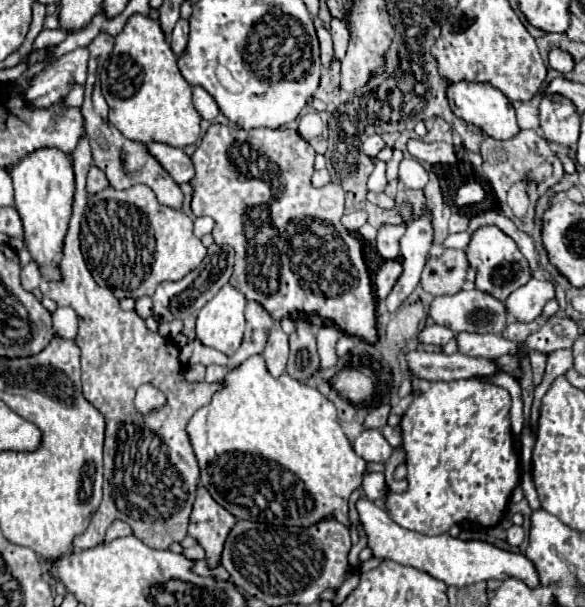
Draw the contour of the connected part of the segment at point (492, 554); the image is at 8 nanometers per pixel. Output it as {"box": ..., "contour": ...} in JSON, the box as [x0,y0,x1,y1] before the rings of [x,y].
{"box":[357,498,541,588],"contour":[[[361,498],[357,502],[359,510],[359,520],[363,530],[367,532],[367,546],[373,550],[373,556],[377,558],[387,558],[395,560],[403,566],[413,566],[417,570],[423,570],[431,574],[433,578],[445,582],[447,586],[469,586],[475,582],[485,582],[485,580],[507,580],[507,578],[517,578],[525,582],[529,588],[541,586],[539,572],[535,568],[535,562],[529,560],[521,552],[509,552],[501,550],[489,542],[483,540],[461,540],[453,538],[451,534],[439,534],[439,536],[427,536],[421,532],[413,532],[407,528],[401,528],[397,522],[389,518],[389,514],[369,502],[367,498]]]}

